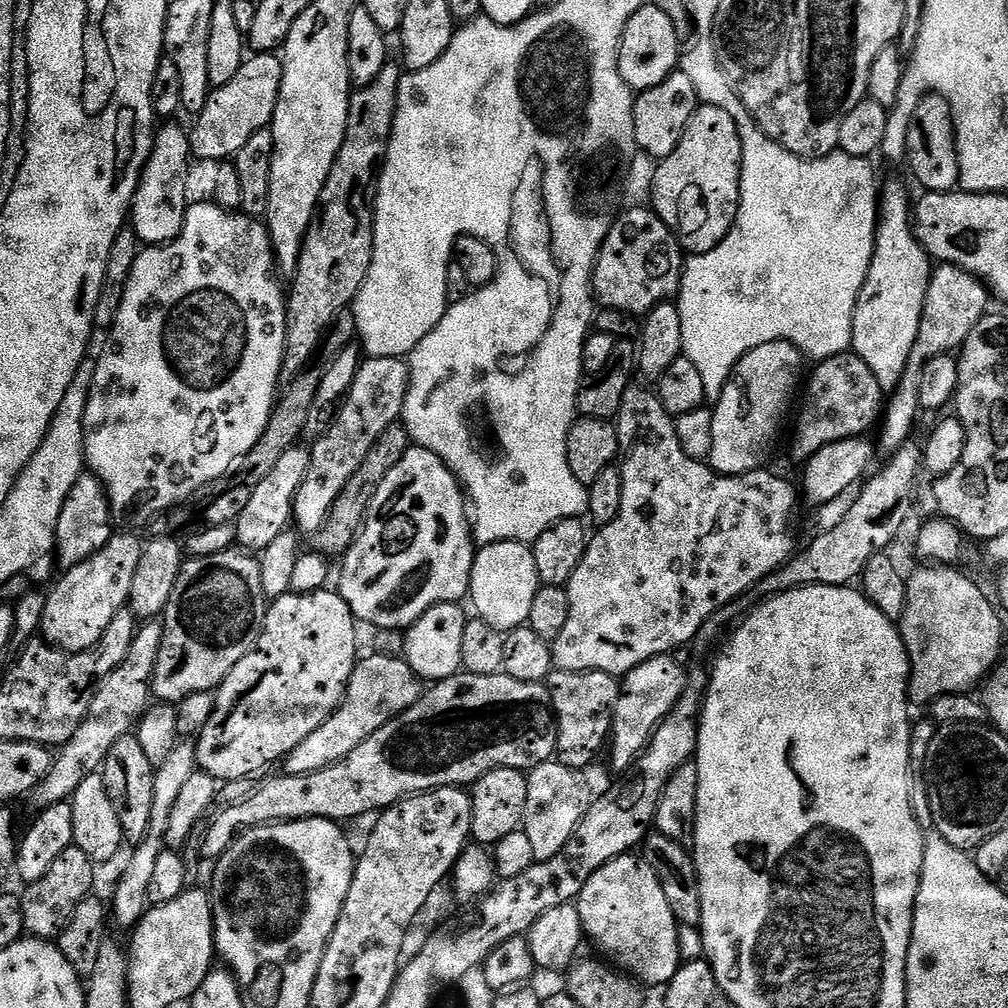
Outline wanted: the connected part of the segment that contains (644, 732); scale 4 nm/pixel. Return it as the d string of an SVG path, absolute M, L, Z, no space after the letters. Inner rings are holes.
M671 655L655 656L642 666L634 666L622 678L620 697L612 711L612 731L610 733L610 752L612 748L612 768L616 774L624 774L635 765L652 732L670 714L676 700L683 694L686 687L684 681L685 669L674 662ZM626 771L626 772L624 772Z

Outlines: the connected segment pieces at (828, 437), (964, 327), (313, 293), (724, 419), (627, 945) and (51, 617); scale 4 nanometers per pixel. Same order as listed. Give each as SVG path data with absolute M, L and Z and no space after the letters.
M849 350L837 356L831 356L819 361L813 368L816 369L813 370L808 385L806 385L806 380L802 388L804 401L801 402L800 413L796 416L796 437L792 440L792 456L796 460L800 460L799 462L806 462L811 456L818 454L818 450L822 450L822 446L863 437L867 433L864 431L872 423L874 423L873 425L877 423L878 415L882 410L880 383L874 378L874 374L870 374L870 366L866 366L866 362L862 362L862 358L855 352Z
M940 264L933 267L932 277L928 283L926 290L926 302L922 306L922 318L918 326L918 338L912 347L912 353L908 359L908 365L904 371L904 377L900 379L900 385L891 393L892 396L887 397L886 407L882 412L882 423L880 428L880 444L878 440L878 448L884 451L884 454L897 452L905 444L906 441L913 437L912 427L916 424L916 415L921 415L922 409L918 402L918 382L920 381L920 371L924 368L924 363L935 356L946 356L955 353L960 345L966 342L966 338L970 334L970 330L974 330L974 326L989 311L988 300L990 301L990 293L984 287L981 280L975 276L970 276L966 270L955 268L952 264Z
M394 63L384 65L381 73L365 88L356 88L348 101L348 125L342 146L334 158L330 178L320 195L320 205L304 239L298 266L287 293L288 333L284 342L283 375L291 378L305 371L312 351L321 347L328 324L356 299L358 290L372 265L372 222L374 185L378 169L388 152L388 139L396 117L396 99L402 72Z
M766 342L754 350L750 350L734 366L728 376L726 386L720 391L720 399L712 408L712 445L707 463L721 476L741 476L747 472L755 472L765 467L764 459L776 440L776 431L788 412L788 403L792 395L797 395L800 380L800 367L806 364L805 357L790 342Z
M639 855L619 856L606 866L599 868L598 871L591 873L584 881L582 890L574 903L580 915L580 927L583 935L587 939L589 936L605 952L605 954L603 953L605 957L613 956L617 960L615 963L621 969L627 970L637 981L643 982L645 985L667 986L672 981L682 963L680 928L676 923L676 914L672 911L672 903L666 898L660 879Z
M113 534L110 542L98 550L86 562L67 569L64 577L47 593L48 601L40 623L43 639L62 652L85 652L94 647L106 634L106 626L114 622L114 614L128 602L130 582L134 582L134 570L138 570L138 558L142 558L144 544L139 535Z

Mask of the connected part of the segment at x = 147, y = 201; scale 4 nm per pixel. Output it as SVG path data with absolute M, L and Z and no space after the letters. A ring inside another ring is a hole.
M168 122L164 129L155 133L152 141L152 153L144 163L140 174L140 184L136 187L136 196L130 209L130 227L135 230L137 241L148 246L168 244L180 237L184 225L184 213L189 207L188 200L188 146L189 133L178 125Z

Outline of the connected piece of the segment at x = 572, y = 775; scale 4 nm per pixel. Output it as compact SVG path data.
M559 762L539 764L527 773L522 830L532 845L537 862L559 856L580 832L582 818L591 810L594 799L594 791L584 775L581 769L568 768Z

